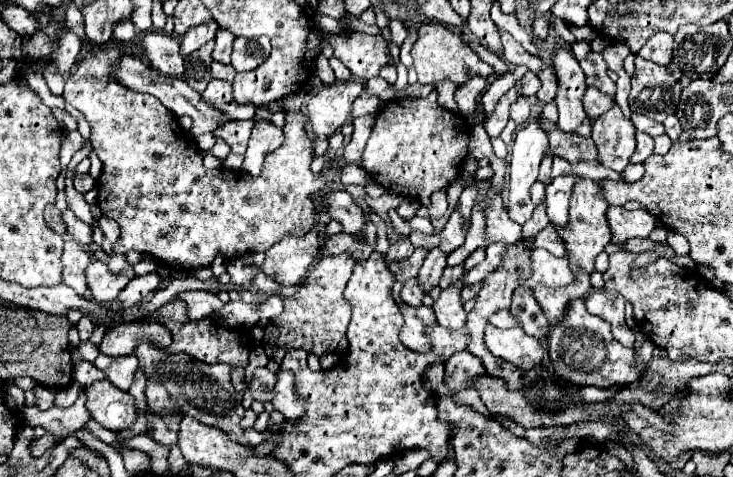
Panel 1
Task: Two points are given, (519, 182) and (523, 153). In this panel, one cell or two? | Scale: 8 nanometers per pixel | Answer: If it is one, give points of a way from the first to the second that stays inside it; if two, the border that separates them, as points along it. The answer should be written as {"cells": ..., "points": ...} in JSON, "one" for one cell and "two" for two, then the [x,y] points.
{"cells":"one","points":[[519,168]]}

